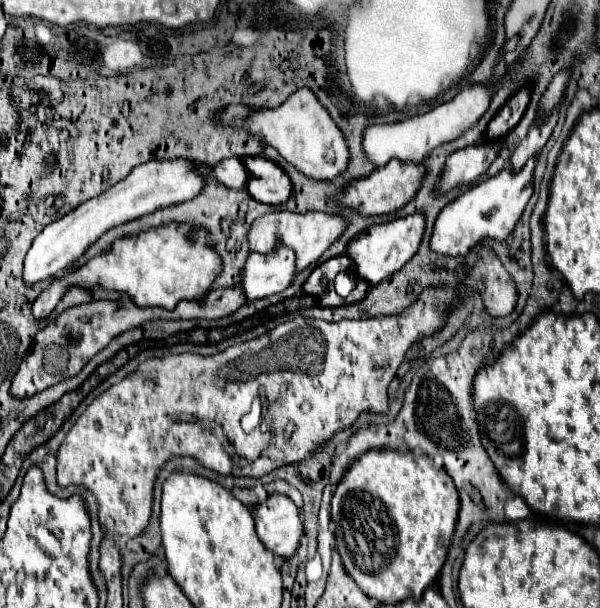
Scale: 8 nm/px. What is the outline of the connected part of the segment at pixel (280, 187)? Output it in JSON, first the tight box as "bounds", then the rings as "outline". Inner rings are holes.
{"bounds":[245,158,293,204],"outline":[[[245,158],[247,170],[251,170],[251,178],[247,190],[253,198],[259,198],[263,204],[279,204],[287,202],[293,192],[293,182],[287,172],[267,158]]]}

